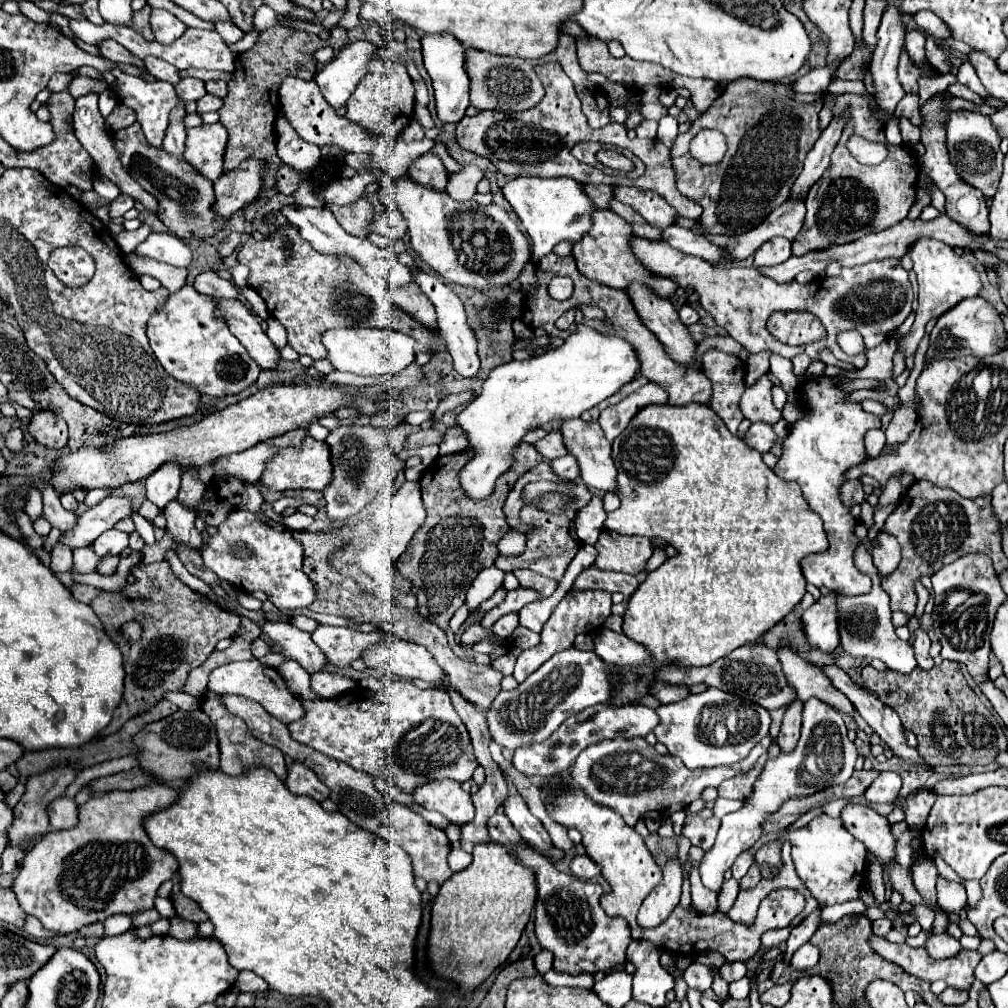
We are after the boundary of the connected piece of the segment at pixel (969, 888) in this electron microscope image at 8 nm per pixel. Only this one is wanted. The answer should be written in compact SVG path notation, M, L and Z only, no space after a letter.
M968 880L964 882L967 893L967 904L972 907L978 903L982 897L982 891L978 880Z

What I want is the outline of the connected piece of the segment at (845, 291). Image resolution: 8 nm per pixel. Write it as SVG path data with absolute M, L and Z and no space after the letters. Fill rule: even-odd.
M633 237L629 241L629 247L633 255L647 267L653 275L661 275L665 279L671 279L681 289L693 289L699 295L699 303L705 311L709 311L719 327L723 327L735 341L739 341L749 353L759 351L771 351L779 353L787 359L793 359L799 353L807 353L811 359L819 359L819 351L829 347L831 353L851 363L855 369L863 369L867 363L865 355L849 357L841 351L835 337L839 331L845 329L857 329L867 349L877 347L885 337L893 335L893 331L909 317L911 313L911 301L913 301L913 289L907 279L907 271L901 267L899 259L885 259L885 261L873 261L865 263L861 267L843 269L839 277L821 277L819 283L807 283L799 285L797 281L777 285L773 279L761 275L757 269L743 269L737 265L711 265L709 261L693 255L685 255L665 241L649 241L643 237ZM775 311L807 311L813 313L823 327L827 329L827 337L819 339L817 343L807 343L799 347L791 347L775 339L767 331L767 319Z

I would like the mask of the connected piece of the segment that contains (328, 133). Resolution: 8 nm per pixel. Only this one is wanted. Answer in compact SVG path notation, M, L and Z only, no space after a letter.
M287 77L279 89L279 103L281 103L281 111L285 113L291 127L307 143L313 143L319 147L335 145L335 147L343 149L345 153L371 153L377 145L377 143L373 143L373 139L369 139L369 135L365 135L365 131L361 131L361 127L355 127L355 123L351 123L345 117L339 117L335 113L335 109L329 107L329 103L323 99L315 81Z

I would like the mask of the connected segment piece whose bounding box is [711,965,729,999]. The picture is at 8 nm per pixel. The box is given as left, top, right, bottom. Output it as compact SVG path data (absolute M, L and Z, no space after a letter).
M711 965L711 973L713 973L713 991L721 997L721 999L727 999L729 995L727 995L727 983L725 983L725 979L719 975L719 967L715 967L715 965Z

